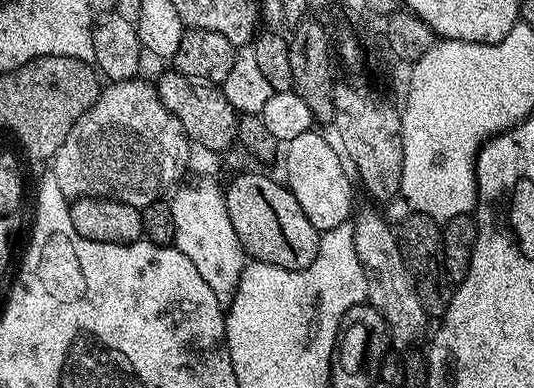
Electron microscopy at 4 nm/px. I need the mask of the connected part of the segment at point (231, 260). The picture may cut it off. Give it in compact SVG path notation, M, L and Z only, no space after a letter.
M227 204L223 206L194 206L182 214L182 226L175 225L173 245L184 253L195 265L200 276L216 295L216 300L228 306L235 298L236 288L242 282L242 272L246 265L246 253L239 242L239 236L228 217Z

